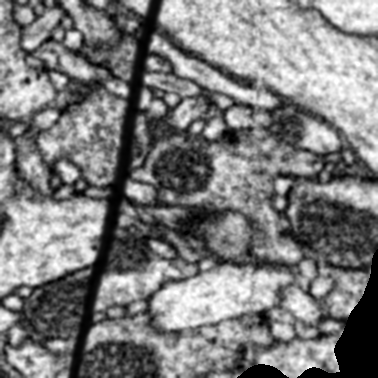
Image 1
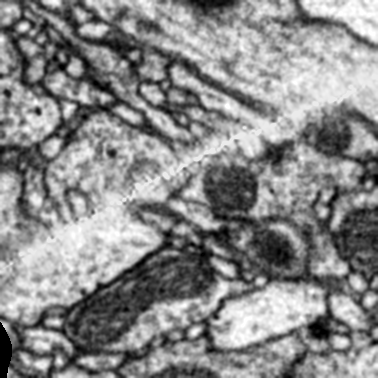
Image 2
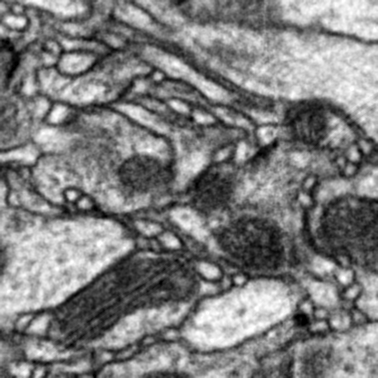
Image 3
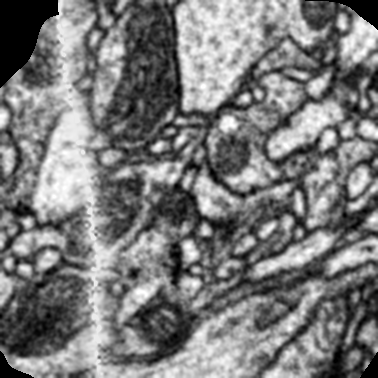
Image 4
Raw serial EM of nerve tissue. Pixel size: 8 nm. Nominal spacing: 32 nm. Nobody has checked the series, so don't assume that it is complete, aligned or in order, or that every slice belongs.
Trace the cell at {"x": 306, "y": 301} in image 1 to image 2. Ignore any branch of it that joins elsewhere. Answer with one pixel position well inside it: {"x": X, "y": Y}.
{"x": 342, "y": 308}

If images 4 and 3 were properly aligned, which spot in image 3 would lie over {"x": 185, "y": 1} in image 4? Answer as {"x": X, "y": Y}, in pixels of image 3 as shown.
{"x": 43, "y": 304}

